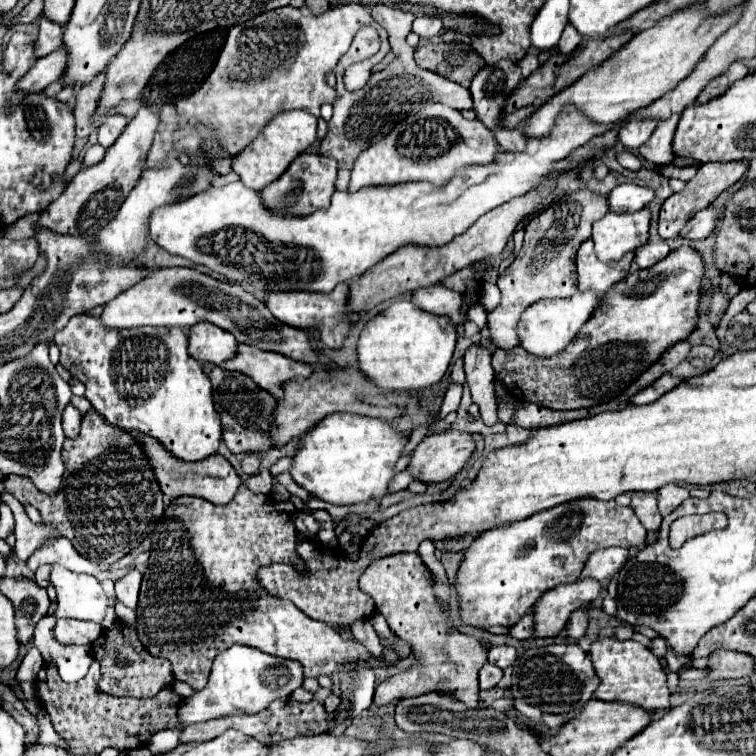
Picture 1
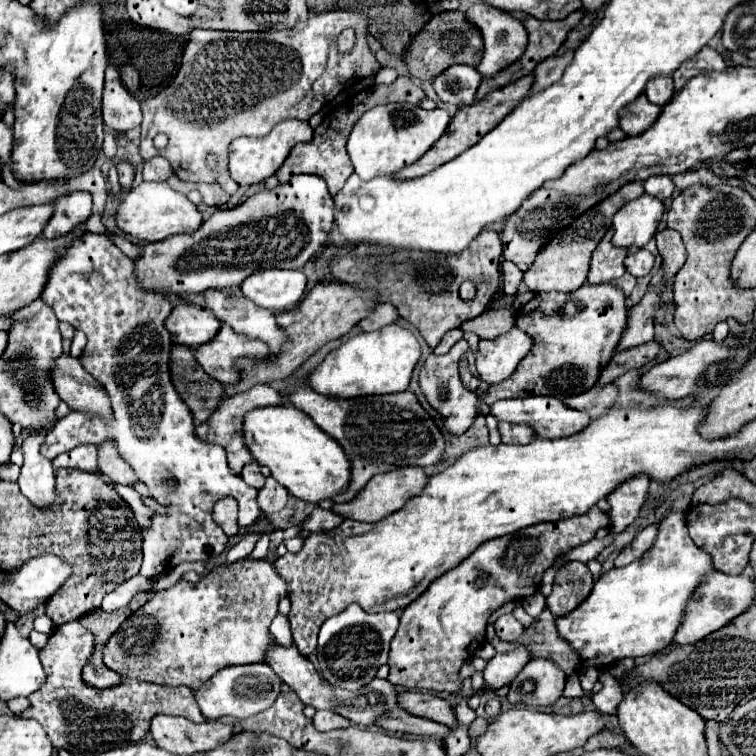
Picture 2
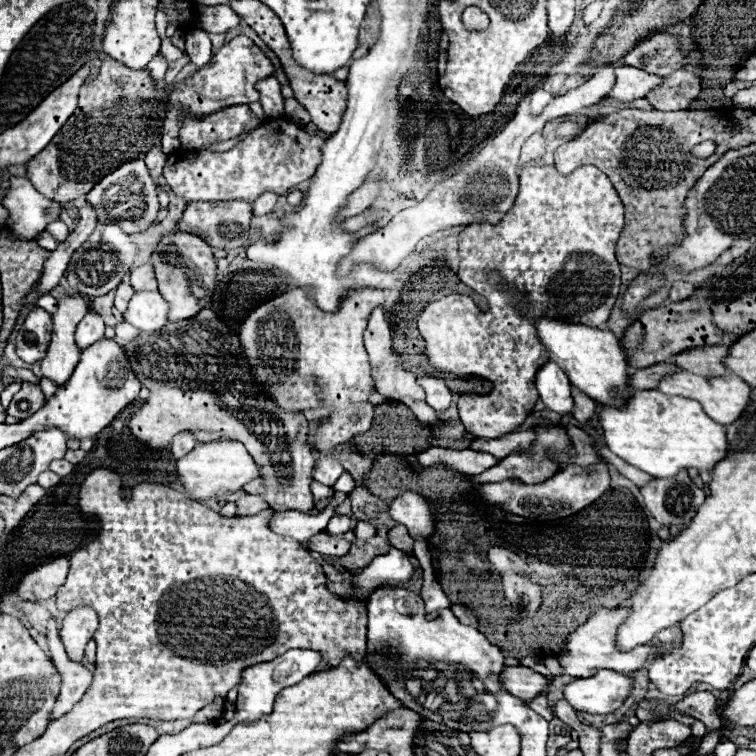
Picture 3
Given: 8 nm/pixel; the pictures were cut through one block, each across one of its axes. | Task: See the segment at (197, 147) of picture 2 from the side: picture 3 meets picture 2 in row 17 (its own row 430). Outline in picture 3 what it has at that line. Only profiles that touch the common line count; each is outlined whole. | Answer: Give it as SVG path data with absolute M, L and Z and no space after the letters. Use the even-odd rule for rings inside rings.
M306 288L288 290L250 310L238 324L244 356L256 372L256 380L266 388L284 410L312 410L330 406L334 412L316 422L308 432L308 442L330 452L346 444L358 432L366 432L372 424L372 406L366 404L374 390L368 354L362 344L362 332L370 312L384 302L378 288L352 288L340 300L336 312L322 312ZM318 378L318 380L316 380ZM362 404L360 414L352 410Z

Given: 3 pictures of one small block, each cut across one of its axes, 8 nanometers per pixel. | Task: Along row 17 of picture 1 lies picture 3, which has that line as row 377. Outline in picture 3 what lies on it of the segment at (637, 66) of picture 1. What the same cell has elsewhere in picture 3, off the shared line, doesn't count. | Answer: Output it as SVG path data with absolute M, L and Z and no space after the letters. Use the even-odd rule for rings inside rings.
M682 370L682 372L676 372L676 374L666 376L666 378L660 382L658 390L664 392L664 394L670 394L670 396L684 396L684 398L698 400L698 402L702 404L704 412L706 412L712 420L716 420L716 422L720 422L720 424L724 424L724 426L736 422L736 420L740 418L740 414L746 410L748 402L750 402L750 386L748 386L744 380L740 380L736 374L710 378L710 376L696 376L696 374L692 374L692 372L684 372L684 370Z

